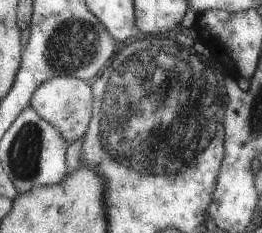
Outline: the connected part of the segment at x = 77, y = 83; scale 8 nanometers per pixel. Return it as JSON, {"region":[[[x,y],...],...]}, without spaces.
{"region":[[[54,76],[49,81],[42,82],[37,90],[34,90],[33,97],[30,98],[29,108],[38,114],[45,122],[54,126],[60,136],[70,143],[77,140],[86,131],[88,120],[90,119],[90,86],[86,81],[73,78],[72,76]]]}

